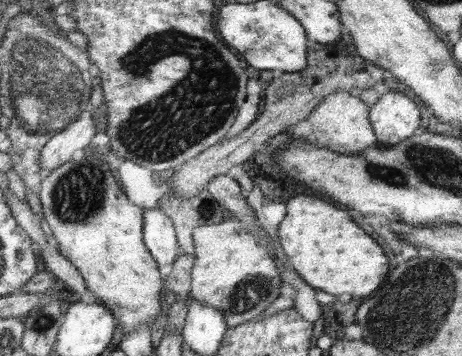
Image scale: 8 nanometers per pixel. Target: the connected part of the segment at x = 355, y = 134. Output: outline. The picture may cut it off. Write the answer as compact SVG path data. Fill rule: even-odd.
M341 91L327 95L307 119L312 128L311 137L318 146L330 148L340 154L348 155L362 152L368 147L379 144L373 123L370 121L370 110L371 106L356 93Z

